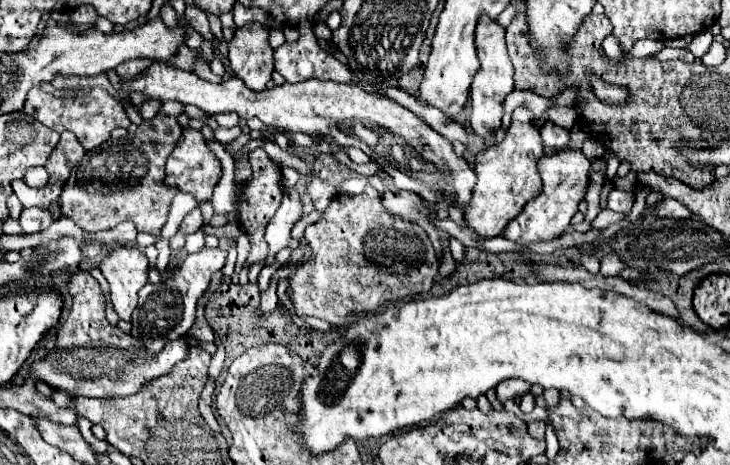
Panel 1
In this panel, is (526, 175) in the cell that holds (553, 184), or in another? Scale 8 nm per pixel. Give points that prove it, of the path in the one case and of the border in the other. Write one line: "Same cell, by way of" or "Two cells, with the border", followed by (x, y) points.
Two cells, with the border (518, 214), (531, 199), (537, 198), (543, 190), (538, 162), (541, 161), (542, 156), (545, 156)

